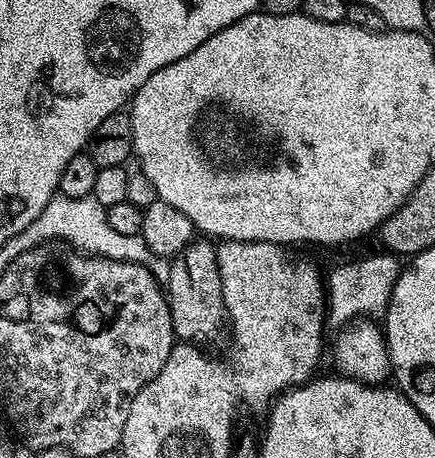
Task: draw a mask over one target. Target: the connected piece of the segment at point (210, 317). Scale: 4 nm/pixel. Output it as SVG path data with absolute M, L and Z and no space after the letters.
M193 239L170 258L169 265L171 270L167 273L167 281L165 280L165 292L176 338L183 343L206 346L206 341L213 340L222 329L224 332L227 321L216 246L207 239Z

